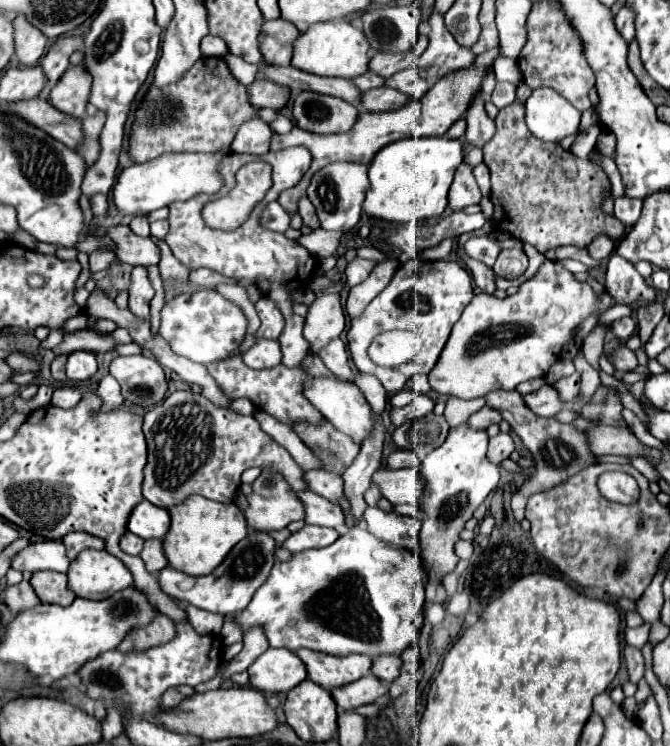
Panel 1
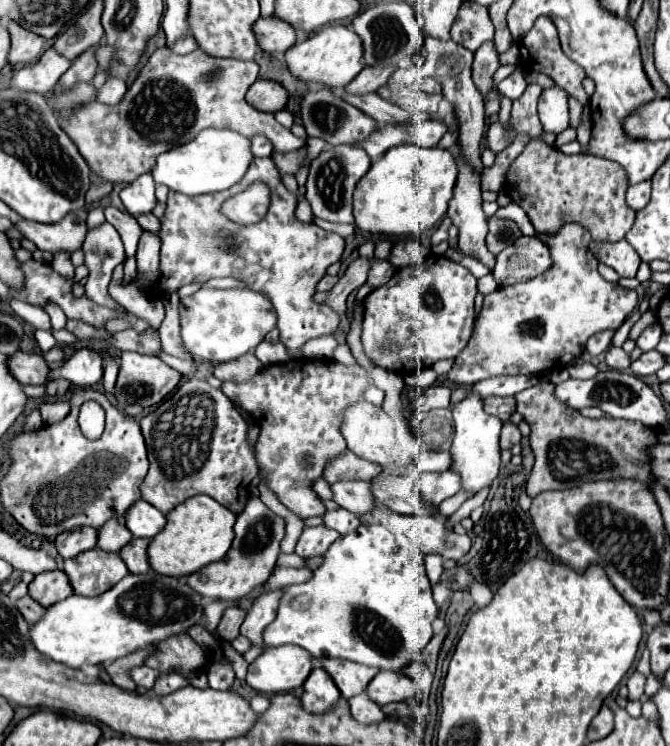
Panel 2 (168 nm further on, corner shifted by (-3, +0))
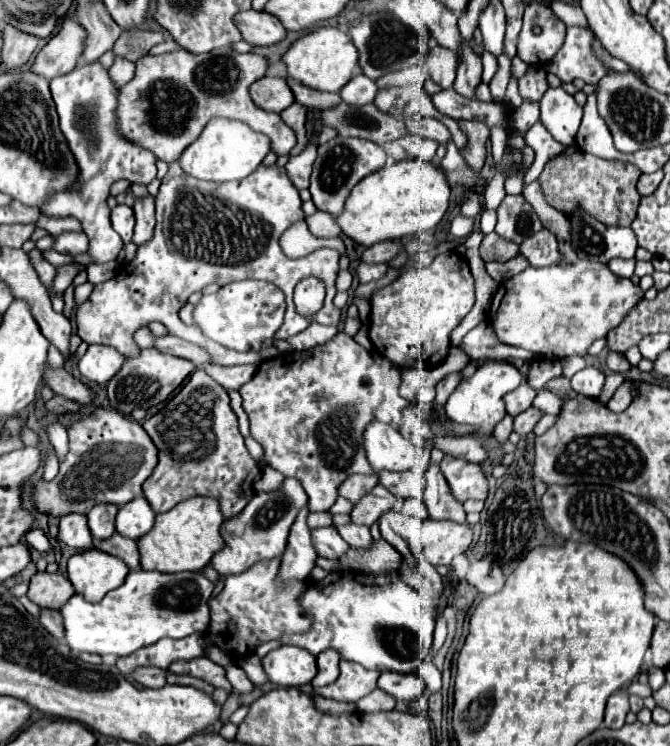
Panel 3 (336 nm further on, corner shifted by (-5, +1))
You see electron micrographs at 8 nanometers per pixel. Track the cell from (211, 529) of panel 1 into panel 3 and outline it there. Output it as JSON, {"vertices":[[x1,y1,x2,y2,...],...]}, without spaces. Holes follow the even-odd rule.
{"vertices":[[194,496,176,504,172,510,158,514,154,528,138,540,140,566,144,570,158,570,168,574,184,570,200,572,204,566,210,564,210,558,224,548,224,540,220,534,224,520,226,518,222,516,220,506,214,498]]}

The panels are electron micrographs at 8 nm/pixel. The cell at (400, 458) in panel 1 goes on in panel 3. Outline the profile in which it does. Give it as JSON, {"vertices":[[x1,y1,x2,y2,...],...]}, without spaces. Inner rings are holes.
{"vertices":[[440,436,440,438,436,438,434,446,438,450,442,450,446,456,462,458,468,462,484,462,488,458,488,452,484,450,484,446,478,440,474,440,472,436,462,436,462,438]]}

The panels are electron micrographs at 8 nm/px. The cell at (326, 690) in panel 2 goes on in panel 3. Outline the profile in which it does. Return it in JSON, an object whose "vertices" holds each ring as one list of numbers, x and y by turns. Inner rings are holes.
{"vertices":[[326,650,322,654,316,656,316,664,318,664,318,674,314,676,312,680,312,686,314,688,324,688,328,684,332,684,336,678,338,678,338,662,340,662,340,656,338,652,334,650]]}

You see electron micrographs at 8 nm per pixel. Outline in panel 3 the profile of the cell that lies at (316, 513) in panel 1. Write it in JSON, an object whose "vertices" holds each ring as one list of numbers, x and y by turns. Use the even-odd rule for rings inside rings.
{"vertices":[[348,522,348,524,342,524,342,526,336,526,336,530,350,546,356,546,356,548,370,546,370,542,372,542,368,526,360,526,360,524]]}

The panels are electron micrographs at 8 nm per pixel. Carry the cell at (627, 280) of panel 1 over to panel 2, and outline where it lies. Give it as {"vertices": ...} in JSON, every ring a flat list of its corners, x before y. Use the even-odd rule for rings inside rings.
{"vertices":[[624,239,616,241,616,243,590,241,588,249,600,263,610,265,620,277,636,277,640,257,632,249,632,245,628,245,628,241,624,241]]}

